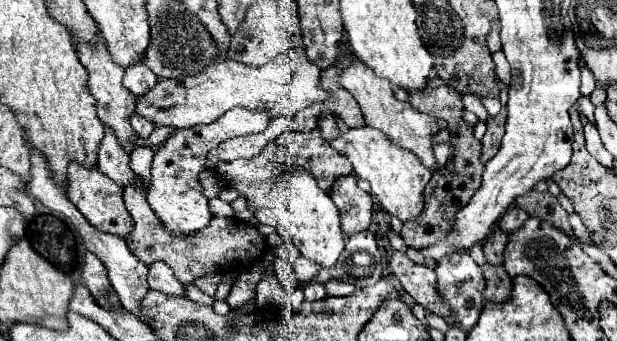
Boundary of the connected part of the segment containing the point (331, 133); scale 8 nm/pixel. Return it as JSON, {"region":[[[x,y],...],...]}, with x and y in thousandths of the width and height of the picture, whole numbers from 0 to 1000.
{"region":[[[533,334],[517,346],[517,375],[520,375],[520,399],[533,411],[553,457],[566,463],[566,475],[572,481],[572,510],[579,510],[579,522],[595,528],[601,540],[601,563],[611,575],[618,604],[634,633],[643,633],[650,651],[663,651],[686,622],[689,604],[686,557],[699,522],[699,504],[686,481],[679,481],[679,469],[673,469],[666,446],[637,434],[637,422],[630,422],[624,399],[618,399],[611,381],[598,370],[549,387],[540,340]]]}

